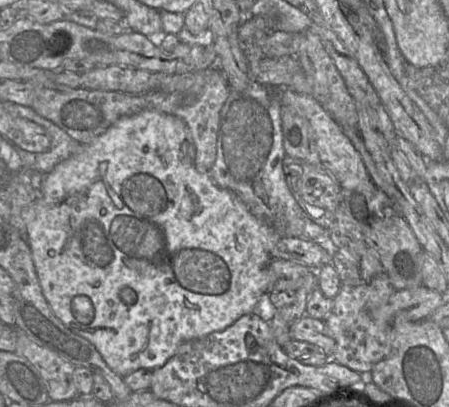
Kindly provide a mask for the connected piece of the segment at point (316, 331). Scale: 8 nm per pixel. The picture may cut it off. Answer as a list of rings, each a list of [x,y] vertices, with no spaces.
[[[304,316],[290,326],[291,338],[304,341],[321,348],[325,354],[333,359],[336,341],[331,337],[323,320]]]

